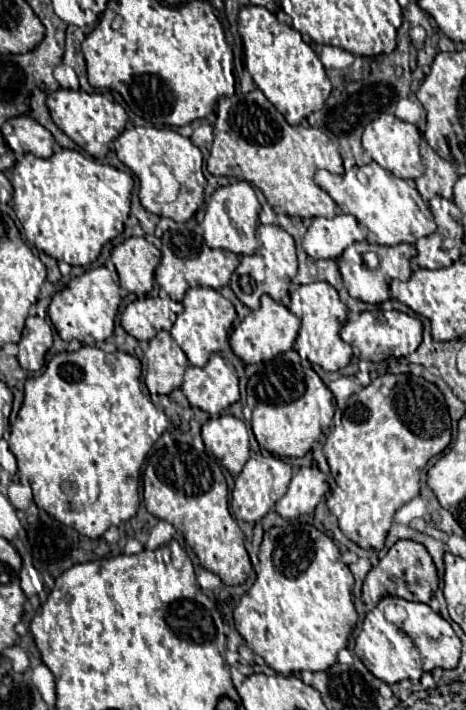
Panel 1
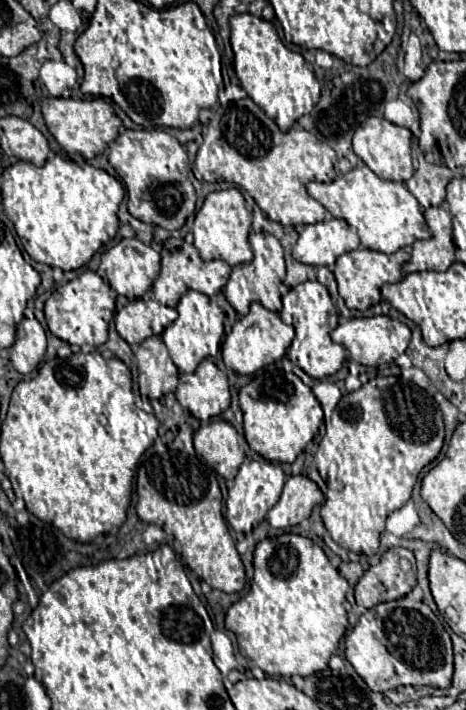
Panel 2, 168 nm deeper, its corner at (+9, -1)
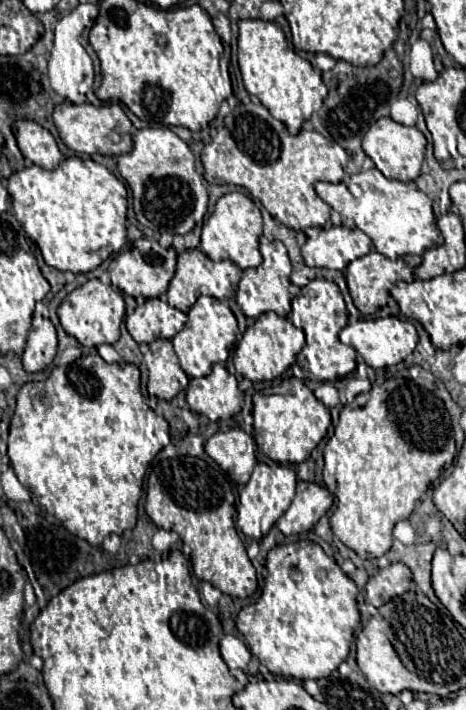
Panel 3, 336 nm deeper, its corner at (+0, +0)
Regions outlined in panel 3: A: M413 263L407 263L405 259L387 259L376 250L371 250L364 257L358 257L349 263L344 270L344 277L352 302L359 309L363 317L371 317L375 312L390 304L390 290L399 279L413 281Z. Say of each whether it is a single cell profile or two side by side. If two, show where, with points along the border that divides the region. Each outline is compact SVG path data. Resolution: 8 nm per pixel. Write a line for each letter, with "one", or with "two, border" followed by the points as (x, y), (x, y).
A: one

